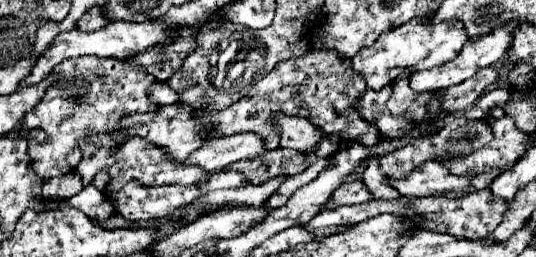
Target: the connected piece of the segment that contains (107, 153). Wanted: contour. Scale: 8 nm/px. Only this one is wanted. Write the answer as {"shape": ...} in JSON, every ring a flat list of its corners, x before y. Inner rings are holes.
{"shape":[[79,141,81,145,81,151,83,151,83,157,81,157,81,163,77,165,77,173,83,177,83,185,89,185,93,181,93,175,111,165,113,159,111,159,111,153,113,149,101,149,101,147,95,147,91,145,89,141]]}

